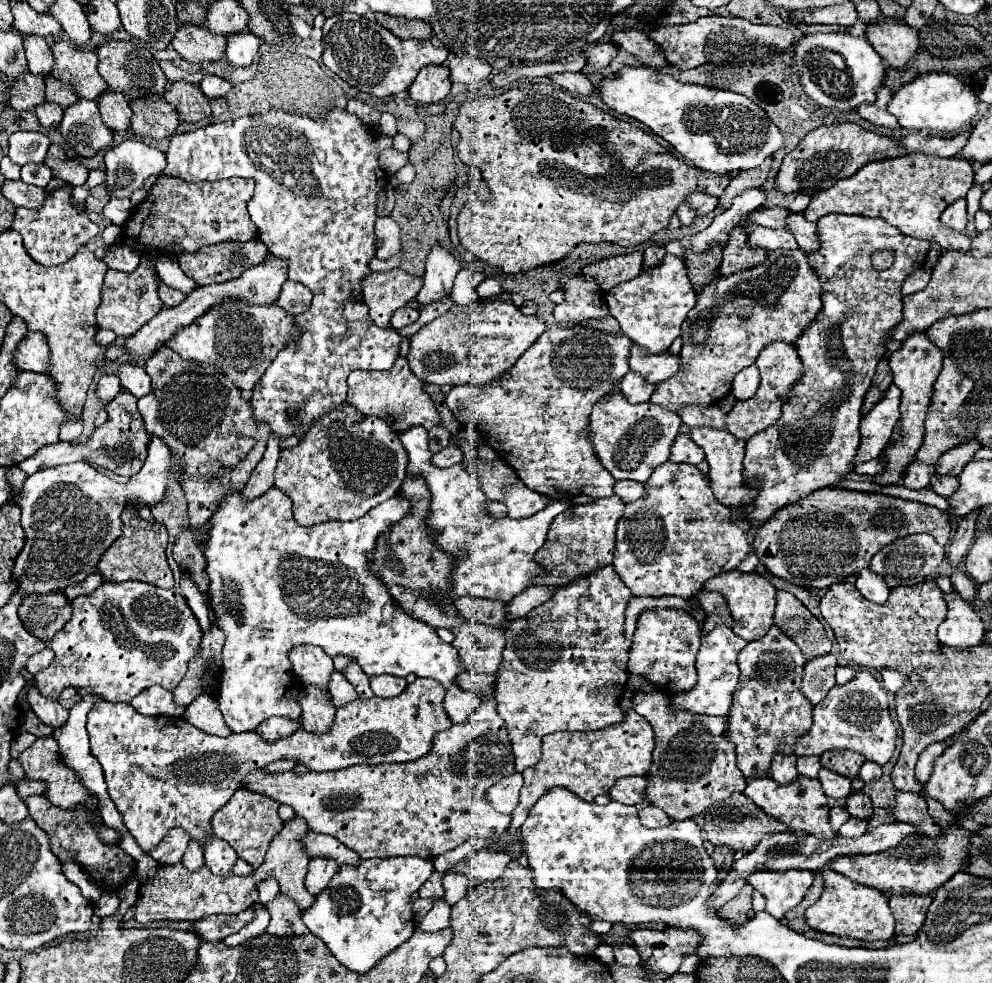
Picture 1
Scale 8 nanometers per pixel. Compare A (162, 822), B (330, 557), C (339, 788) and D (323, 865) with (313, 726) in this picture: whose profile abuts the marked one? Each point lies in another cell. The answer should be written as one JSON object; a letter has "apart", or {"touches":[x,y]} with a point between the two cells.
{"A":{"touches":[326,732]},"B":{"touches":[299,703]},"C":"apart","D":"apart"}

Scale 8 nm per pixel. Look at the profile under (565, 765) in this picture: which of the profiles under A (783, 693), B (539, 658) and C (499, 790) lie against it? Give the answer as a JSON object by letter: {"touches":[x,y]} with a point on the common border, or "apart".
{"A":"apart","B":{"touches":[570,731]},"C":{"touches":[519,793]}}

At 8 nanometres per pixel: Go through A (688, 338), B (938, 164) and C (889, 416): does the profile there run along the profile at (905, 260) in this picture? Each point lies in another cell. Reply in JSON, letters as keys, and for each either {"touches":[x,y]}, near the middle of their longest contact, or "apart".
{"A":{"touches":[820,296]},"B":{"touches":[879,218]},"C":{"touches":[860,439]}}

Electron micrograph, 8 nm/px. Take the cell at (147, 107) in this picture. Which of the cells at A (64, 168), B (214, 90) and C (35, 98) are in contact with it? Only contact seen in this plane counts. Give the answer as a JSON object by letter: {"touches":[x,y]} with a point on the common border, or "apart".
{"A":"apart","B":"apart","C":"apart"}

